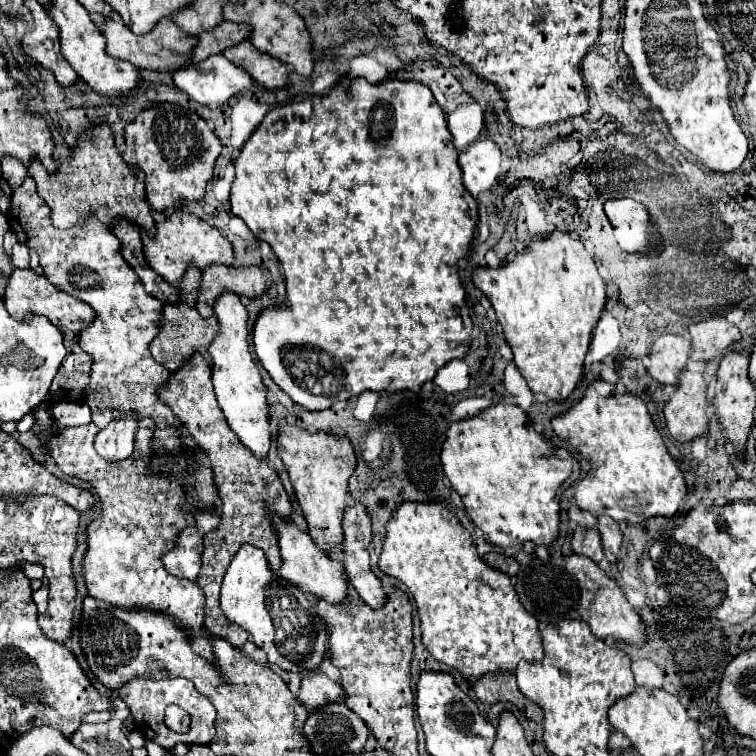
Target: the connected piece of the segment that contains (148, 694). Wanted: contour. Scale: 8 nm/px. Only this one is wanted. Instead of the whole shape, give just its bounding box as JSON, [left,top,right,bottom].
[119,678,215,748]

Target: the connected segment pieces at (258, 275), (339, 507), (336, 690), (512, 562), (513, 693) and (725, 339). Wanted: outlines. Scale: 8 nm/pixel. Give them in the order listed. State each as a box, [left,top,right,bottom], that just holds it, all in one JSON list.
[[197,264,273,318],[279,424,357,554],[299,672,345,710],[483,552,519,576],[475,672,543,722],[689,316,741,362]]

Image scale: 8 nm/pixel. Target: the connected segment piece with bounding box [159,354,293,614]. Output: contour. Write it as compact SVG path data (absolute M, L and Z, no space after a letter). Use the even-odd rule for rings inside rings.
M201 354L191 356L187 366L171 374L169 384L161 388L159 398L177 414L177 418L185 424L189 434L193 436L195 444L207 454L213 470L213 480L217 484L219 496L223 500L221 512L223 512L223 524L219 530L213 530L203 536L203 566L197 576L197 584L203 588L207 606L205 612L221 612L219 606L219 588L225 576L225 568L229 560L233 558L233 552L241 548L241 544L253 544L261 548L267 556L269 568L273 572L281 566L281 554L277 550L277 532L273 530L271 514L279 514L281 518L291 518L291 500L287 492L281 486L279 476L275 470L269 468L267 462L255 458L229 430L229 424L225 422L225 416L221 414L221 408L217 406L213 384L211 384L211 370L207 360Z

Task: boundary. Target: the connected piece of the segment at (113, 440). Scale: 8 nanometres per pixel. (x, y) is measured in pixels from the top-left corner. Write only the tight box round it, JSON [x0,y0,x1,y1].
[95,416,137,460]

